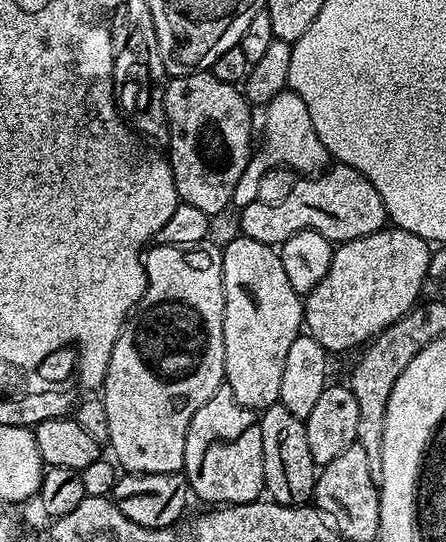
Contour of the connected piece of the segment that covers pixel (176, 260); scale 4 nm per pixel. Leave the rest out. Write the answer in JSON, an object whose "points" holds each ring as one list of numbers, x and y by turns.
{"points":[[211,239,194,246,166,246,156,244,147,249,143,257,144,273,148,276,148,285,144,297,136,305,131,316,124,322,118,334,118,342,114,342,114,354,110,354,110,366,106,370,106,378,102,385,102,399,106,406,106,418,110,421,110,434,107,443,112,444,111,455,115,463,125,473,146,475,164,475,167,472,180,472,184,467,184,451,186,450,186,430,190,426,190,418,225,383,224,379,224,339,222,338,222,322,224,321,224,253]]}

